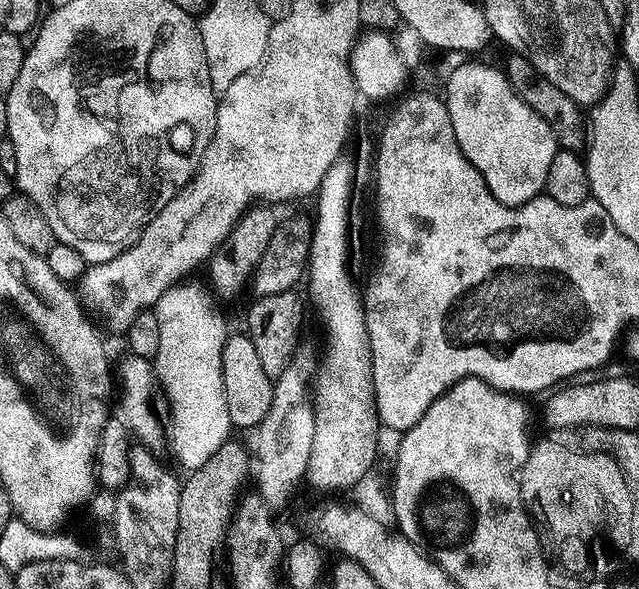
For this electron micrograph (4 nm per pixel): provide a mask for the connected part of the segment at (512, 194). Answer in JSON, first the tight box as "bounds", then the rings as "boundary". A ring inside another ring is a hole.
{"bounds":[442,59,557,207],"boundary":[[[476,59],[469,60],[467,63],[460,65],[457,69],[451,70],[448,75],[448,90],[442,93],[442,100],[448,106],[450,111],[450,123],[454,123],[454,139],[458,139],[458,147],[462,147],[462,155],[466,155],[466,159],[470,159],[470,163],[482,175],[482,179],[486,179],[486,187],[490,187],[490,191],[494,195],[494,199],[498,199],[498,203],[519,207],[533,201],[535,197],[544,193],[544,184],[546,183],[546,175],[550,171],[550,163],[554,160],[557,151],[557,143],[554,131],[530,107],[526,105],[511,89],[507,78],[503,72],[498,72],[490,65],[479,65]]]}

